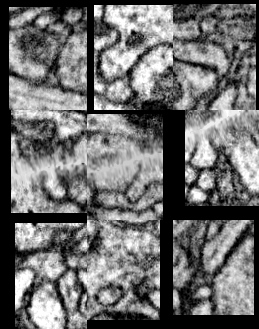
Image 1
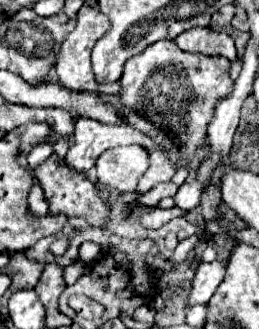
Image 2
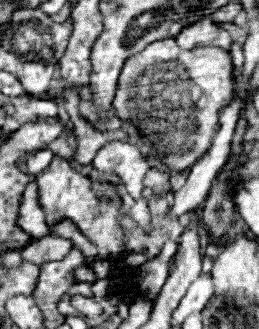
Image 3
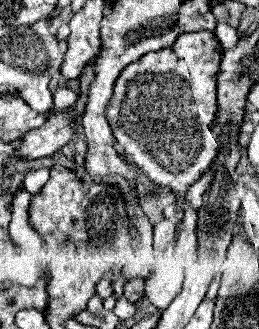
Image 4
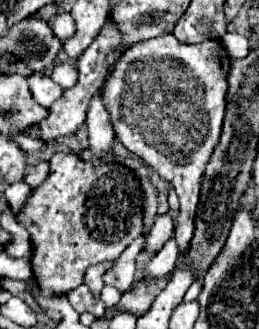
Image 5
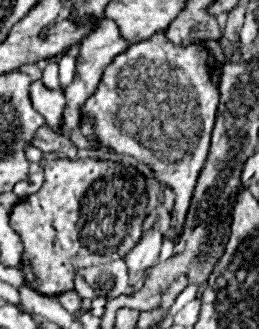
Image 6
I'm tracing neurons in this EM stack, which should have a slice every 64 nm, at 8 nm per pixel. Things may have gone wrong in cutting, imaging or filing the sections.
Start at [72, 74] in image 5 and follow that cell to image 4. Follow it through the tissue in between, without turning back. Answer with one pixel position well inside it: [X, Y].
[65, 99]

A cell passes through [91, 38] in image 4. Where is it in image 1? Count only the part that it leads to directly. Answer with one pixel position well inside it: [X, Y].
[79, 66]

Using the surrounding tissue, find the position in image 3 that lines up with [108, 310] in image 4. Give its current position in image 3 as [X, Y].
[97, 299]

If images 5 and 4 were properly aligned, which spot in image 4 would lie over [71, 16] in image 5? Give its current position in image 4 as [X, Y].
[68, 28]

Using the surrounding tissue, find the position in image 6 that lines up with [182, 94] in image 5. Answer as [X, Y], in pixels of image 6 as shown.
[176, 99]

